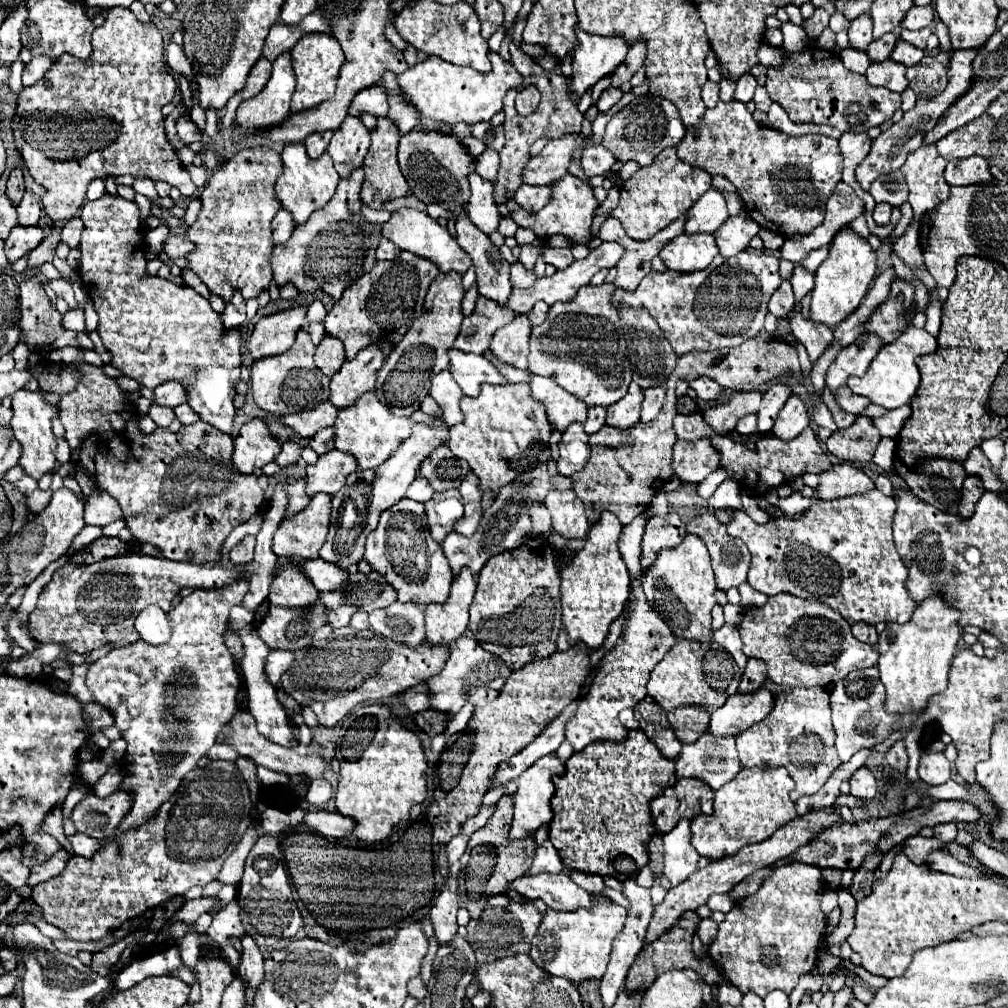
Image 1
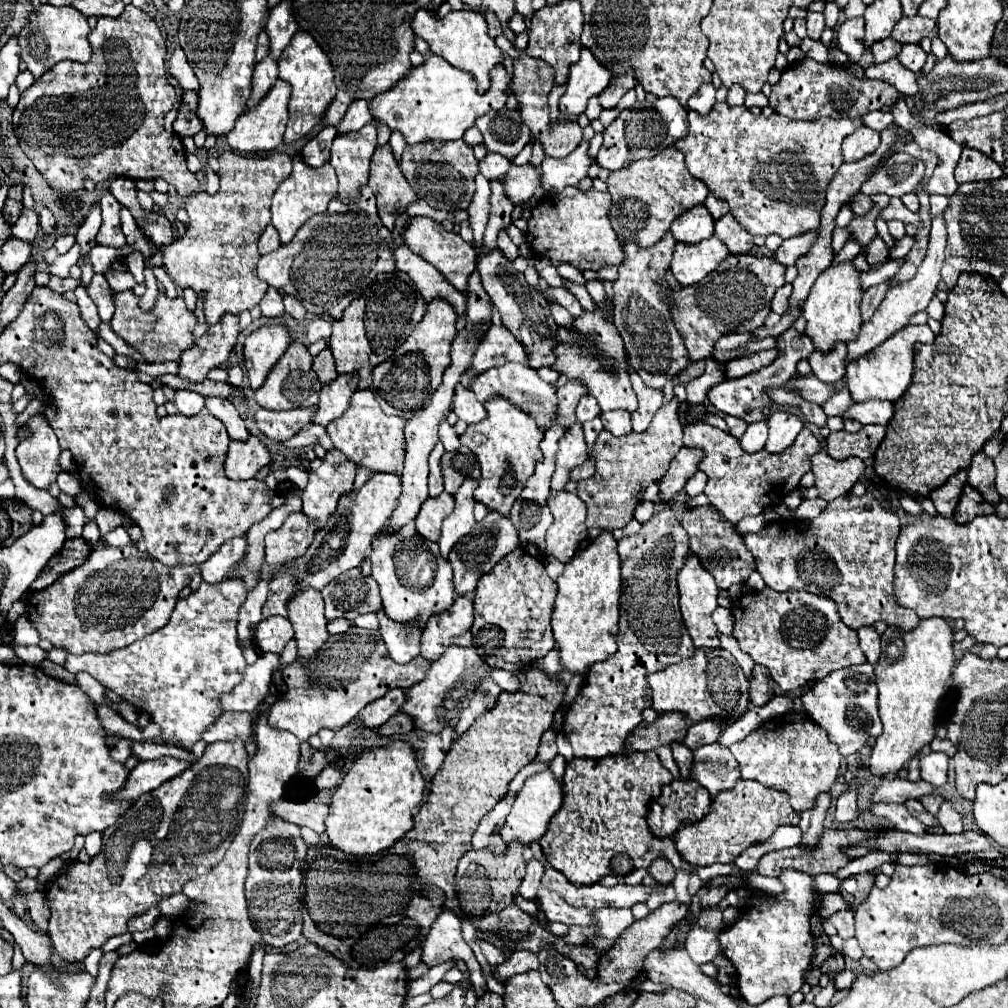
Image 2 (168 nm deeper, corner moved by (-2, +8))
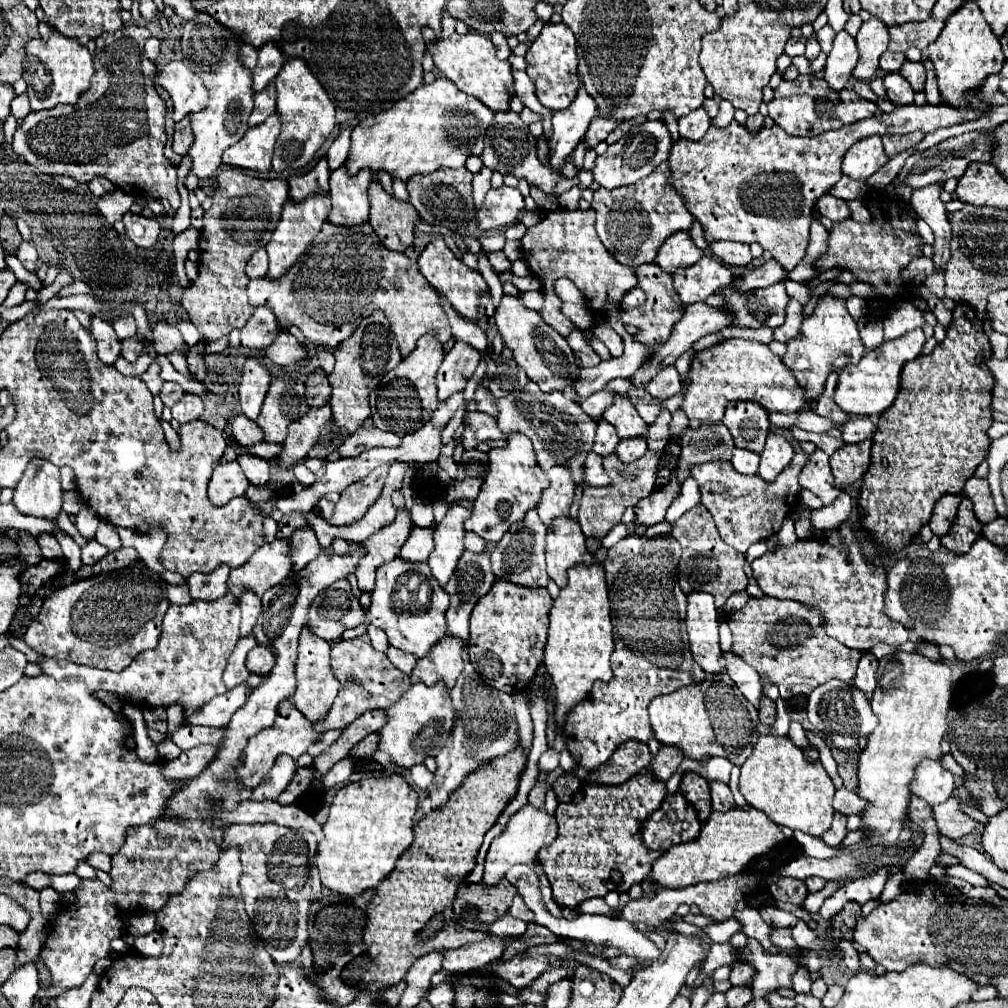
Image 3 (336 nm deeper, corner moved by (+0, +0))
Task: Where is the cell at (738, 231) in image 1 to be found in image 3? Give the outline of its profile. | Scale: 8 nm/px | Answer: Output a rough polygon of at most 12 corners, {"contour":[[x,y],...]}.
{"contour":[[714,242],[710,250],[728,266],[748,266],[750,248]]}

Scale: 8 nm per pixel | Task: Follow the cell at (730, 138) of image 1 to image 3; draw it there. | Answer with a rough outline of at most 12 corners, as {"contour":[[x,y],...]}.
{"contour":[[912,104],[820,136],[736,120],[670,150],[706,242],[792,270],[816,200],[868,136],[986,112]]}

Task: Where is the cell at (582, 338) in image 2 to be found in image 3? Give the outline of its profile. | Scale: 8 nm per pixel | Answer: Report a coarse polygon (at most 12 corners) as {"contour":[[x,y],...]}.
{"contour":[[616,396],[602,418],[624,438],[648,434],[628,398]]}

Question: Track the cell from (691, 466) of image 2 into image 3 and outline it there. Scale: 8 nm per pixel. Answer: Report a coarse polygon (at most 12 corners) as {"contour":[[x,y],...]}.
{"contour":[[672,476],[634,508],[634,522],[644,528],[662,522],[678,496]]}

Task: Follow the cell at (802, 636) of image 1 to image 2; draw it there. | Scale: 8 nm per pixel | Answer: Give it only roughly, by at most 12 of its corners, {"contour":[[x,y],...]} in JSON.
{"contour":[[766,586],[732,634],[784,692],[866,662],[830,598]]}

